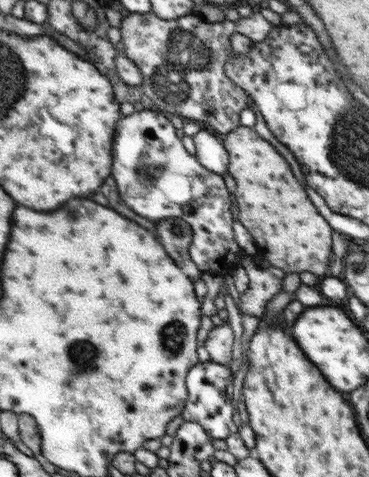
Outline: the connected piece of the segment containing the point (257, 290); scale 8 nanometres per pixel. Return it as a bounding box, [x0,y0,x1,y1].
[239,254,284,318]

